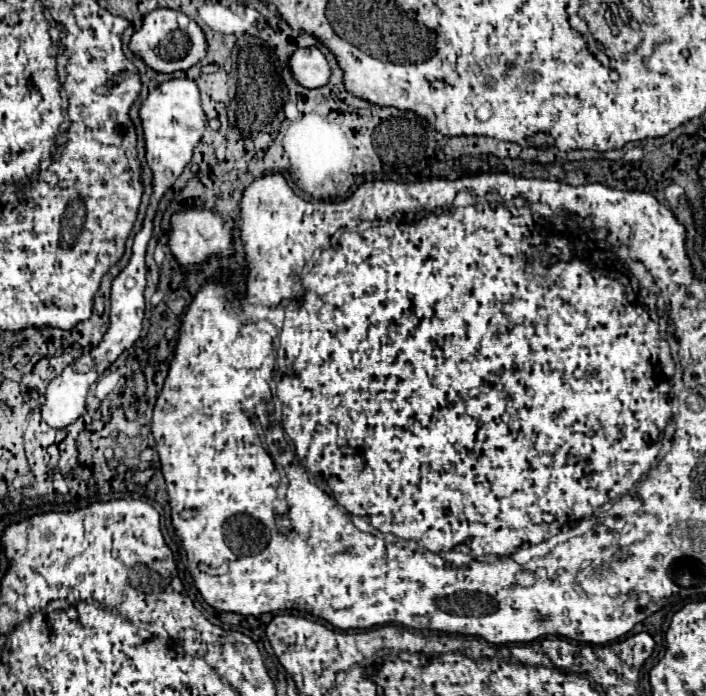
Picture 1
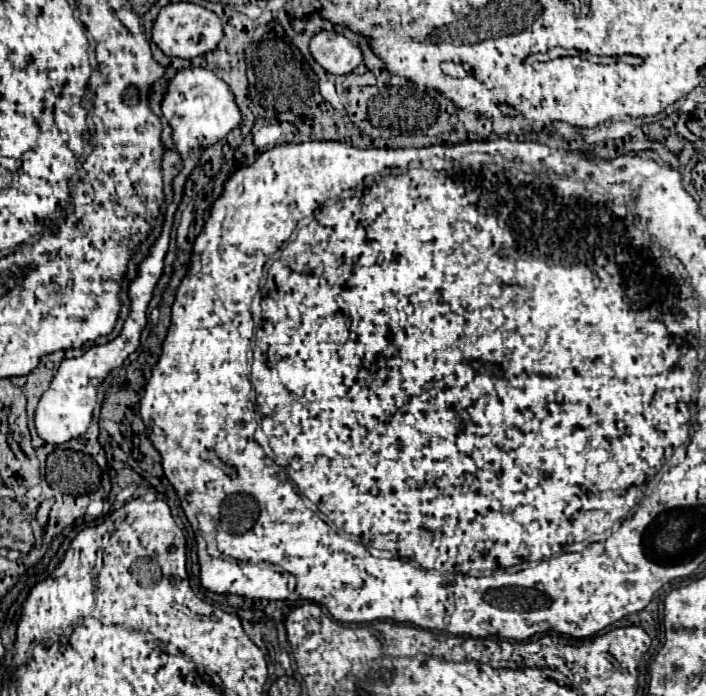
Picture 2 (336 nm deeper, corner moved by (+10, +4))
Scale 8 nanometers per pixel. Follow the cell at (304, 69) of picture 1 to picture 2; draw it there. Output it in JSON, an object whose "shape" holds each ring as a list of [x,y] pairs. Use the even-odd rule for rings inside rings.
{"shape":[[[318,32],[310,40],[310,54],[330,74],[348,74],[362,62],[360,50],[336,32]]]}

